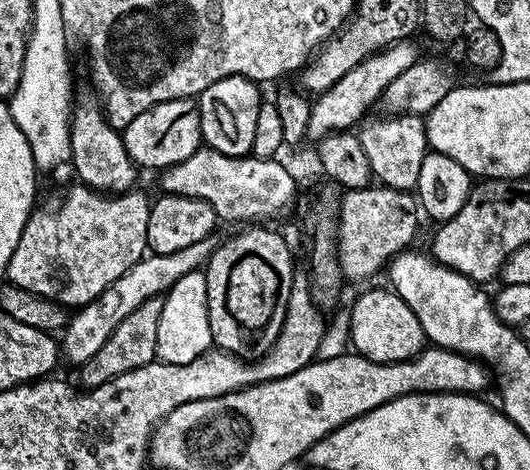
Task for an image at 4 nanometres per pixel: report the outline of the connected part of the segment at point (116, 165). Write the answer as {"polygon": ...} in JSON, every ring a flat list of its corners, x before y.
{"polygon":[[77,100,72,111,71,168,76,168,76,173,80,176,77,178,97,193,119,195,129,192,135,186,132,184,136,181,138,166,126,151,123,136,108,124,101,102,91,100]]}

